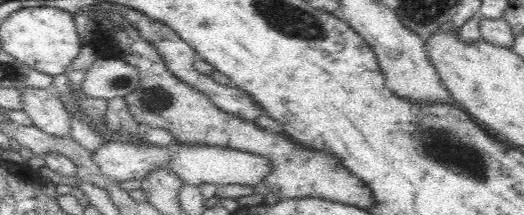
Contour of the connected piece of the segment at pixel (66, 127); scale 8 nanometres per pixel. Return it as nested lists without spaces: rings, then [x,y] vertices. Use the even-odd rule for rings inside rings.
[[[16,87],[20,90],[20,102],[33,121],[33,125],[51,136],[64,137],[70,133],[71,115],[60,101],[58,95],[50,89],[37,87]]]

